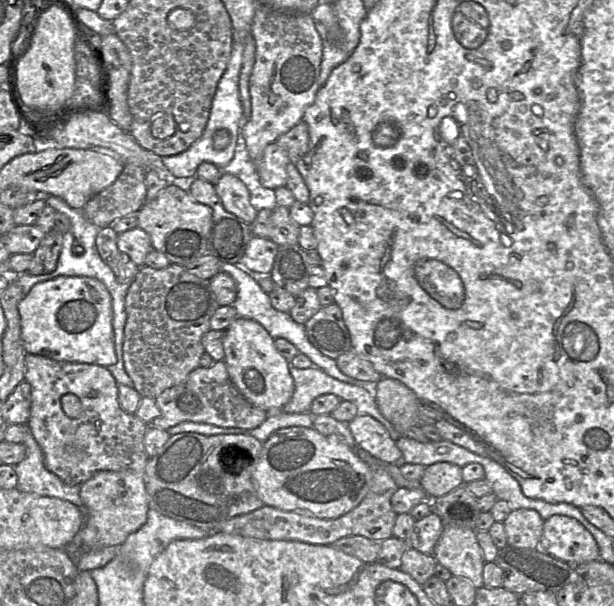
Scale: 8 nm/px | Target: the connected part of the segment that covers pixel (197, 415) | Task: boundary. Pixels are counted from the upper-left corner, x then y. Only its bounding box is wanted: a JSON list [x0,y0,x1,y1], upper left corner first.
[150,361,268,430]

